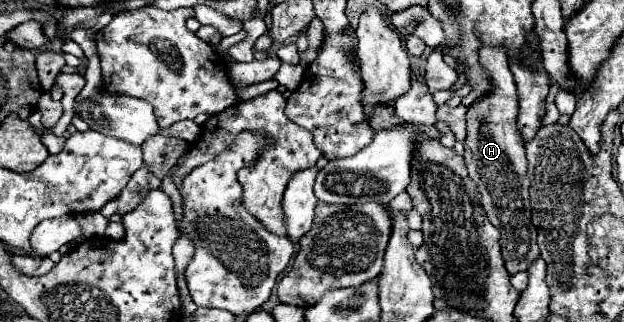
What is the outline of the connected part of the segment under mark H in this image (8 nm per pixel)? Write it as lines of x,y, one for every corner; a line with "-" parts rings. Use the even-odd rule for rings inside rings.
484,47
484,51
480,51
480,63
484,69
488,69
492,77
492,93
470,105
466,113
468,137
464,143
464,161
470,177
478,185
478,191
482,195
482,207
488,213
490,223
502,233
500,243
506,269
510,275
516,275
520,271
528,271
530,263
536,261
540,255
536,245
536,227
530,221
530,179
526,175
528,163
524,143
516,131
516,83
508,69
508,57
504,55
502,47

